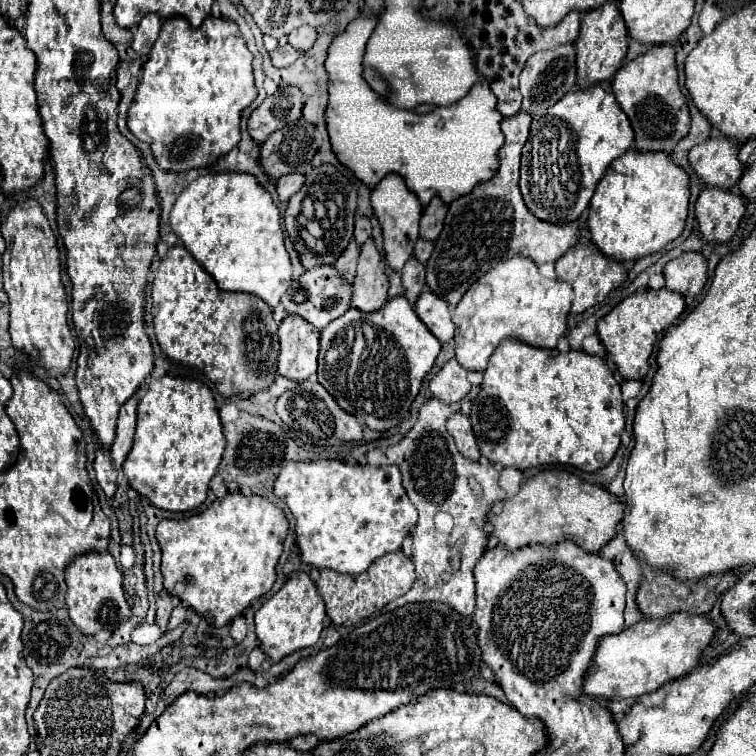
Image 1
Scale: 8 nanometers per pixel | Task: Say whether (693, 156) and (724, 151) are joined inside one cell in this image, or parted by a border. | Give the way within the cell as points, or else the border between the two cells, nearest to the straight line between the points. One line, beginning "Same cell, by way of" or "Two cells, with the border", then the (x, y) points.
Same cell, by way of (702, 150), (721, 144)

